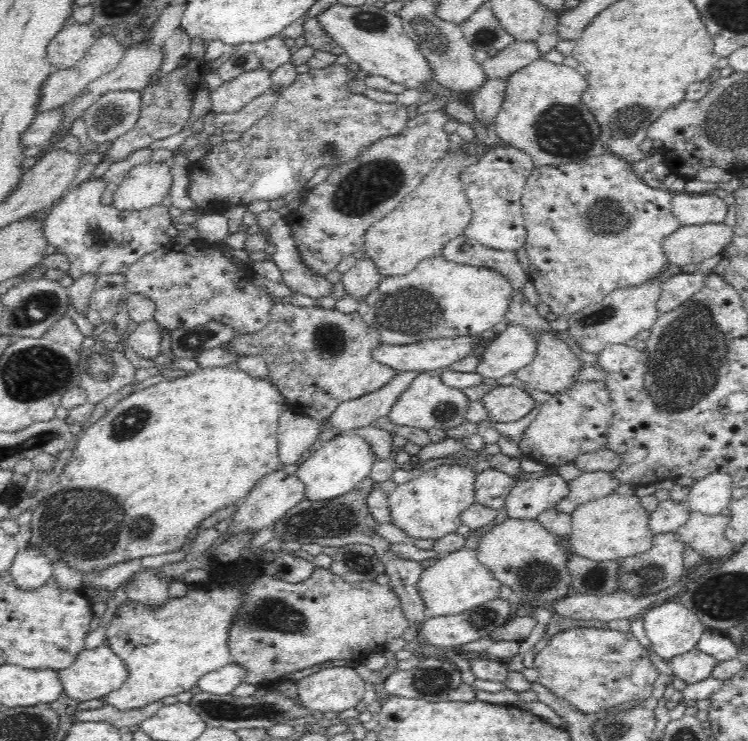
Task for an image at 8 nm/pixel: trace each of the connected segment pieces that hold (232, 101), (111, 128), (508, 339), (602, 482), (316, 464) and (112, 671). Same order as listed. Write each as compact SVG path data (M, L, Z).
M262 66L256 67L239 77L224 81L222 86L212 91L211 111L216 114L238 112L248 102L269 91L272 86L271 72Z
M108 91L86 109L83 119L91 142L114 142L128 133L141 114L141 91Z
M508 325L486 346L476 373L498 380L518 372L534 360L537 334L522 325Z
M602 469L583 472L580 476L568 482L568 485L570 485L568 496L562 498L554 508L571 515L577 506L612 494L620 483L612 475L612 472Z
M353 432L336 433L324 441L316 452L302 460L297 472L298 479L304 483L304 498L310 502L338 498L370 476L370 469L376 458L372 445Z
M102 645L100 648L80 650L68 668L58 671L58 677L65 693L78 702L92 698L102 699L113 690L118 690L128 678L128 669L109 645Z

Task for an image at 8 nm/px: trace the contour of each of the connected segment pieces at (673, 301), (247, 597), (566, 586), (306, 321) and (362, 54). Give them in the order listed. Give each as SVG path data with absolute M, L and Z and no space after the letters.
M678 272L662 284L662 292L656 305L658 314L668 312L686 302L696 291L701 289L705 275L702 273L688 274Z
M316 567L311 578L298 583L260 575L254 584L243 587L241 592L244 605L230 626L228 647L232 662L246 670L244 684L254 689L275 689L275 685L287 682L283 679L287 674L322 662L354 660L362 663L370 654L381 651L388 640L401 637L408 629L409 620L404 615L401 601L389 585L382 586L376 581L350 584L328 568Z
M508 518L483 535L480 544L476 546L476 557L492 572L496 580L510 587L519 597L524 598L524 601L539 606L543 606L546 602L560 601L570 595L572 576L568 569L569 555L567 543L560 543L558 535L546 530L537 519Z
M283 301L272 306L266 328L238 334L227 346L228 351L238 355L238 360L243 356L261 356L268 366L269 378L286 397L287 408L322 420L328 419L341 402L374 392L397 376L396 370L372 357L372 350L382 343L378 331L372 329L358 311L344 314L334 308L300 307Z
M339 1L316 16L324 31L344 48L345 53L369 75L384 76L406 89L424 91L433 82L428 59L403 29L398 14L368 3L362 6L344 6Z

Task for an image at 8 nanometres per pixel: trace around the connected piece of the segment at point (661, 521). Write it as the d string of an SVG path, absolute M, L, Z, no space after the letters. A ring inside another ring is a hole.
M672 499L660 501L656 510L650 513L648 527L656 535L674 532L688 520L691 511L687 501L676 502Z

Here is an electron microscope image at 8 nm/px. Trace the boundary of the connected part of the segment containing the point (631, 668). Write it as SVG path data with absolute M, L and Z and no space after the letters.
M597 624L558 632L545 648L535 654L533 666L542 686L584 715L650 698L654 681L659 676L649 653L631 631L617 631L609 625Z

